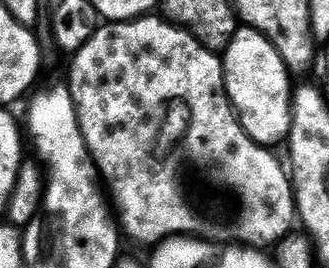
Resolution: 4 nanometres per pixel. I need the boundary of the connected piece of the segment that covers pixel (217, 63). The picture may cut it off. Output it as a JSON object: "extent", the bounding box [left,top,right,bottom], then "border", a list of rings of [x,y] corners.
{"extent":[67,16,294,248],"border":[[[142,16],[131,18],[127,22],[98,25],[91,40],[87,40],[87,44],[83,44],[83,48],[76,51],[72,58],[73,67],[69,70],[67,87],[77,107],[78,123],[81,125],[83,140],[97,166],[100,181],[115,207],[120,229],[125,234],[129,233],[137,242],[153,242],[152,244],[160,244],[174,236],[192,236],[222,244],[273,248],[294,229],[293,183],[286,167],[283,162],[281,167],[281,162],[273,155],[276,153],[272,149],[260,146],[258,142],[251,140],[251,136],[247,136],[247,132],[241,127],[237,111],[233,109],[233,103],[229,101],[229,93],[225,90],[225,67],[222,59],[214,51],[203,46],[199,40],[195,40],[195,36],[191,36],[172,22],[166,22],[164,17]]]}

